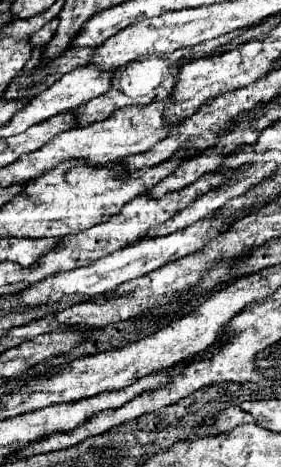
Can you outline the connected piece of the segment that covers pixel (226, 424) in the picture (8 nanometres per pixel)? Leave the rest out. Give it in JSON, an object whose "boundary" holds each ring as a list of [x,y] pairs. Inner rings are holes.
{"boundary":[[[227,407],[223,409],[217,419],[215,419],[215,427],[217,431],[231,431],[235,429],[237,425],[243,425],[243,423],[253,423],[253,417],[249,417],[245,411],[241,411],[239,407]]]}

